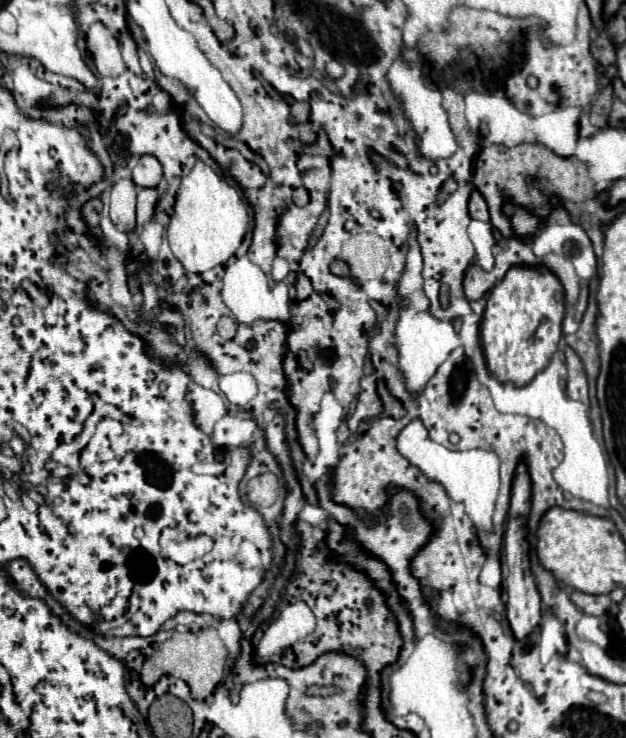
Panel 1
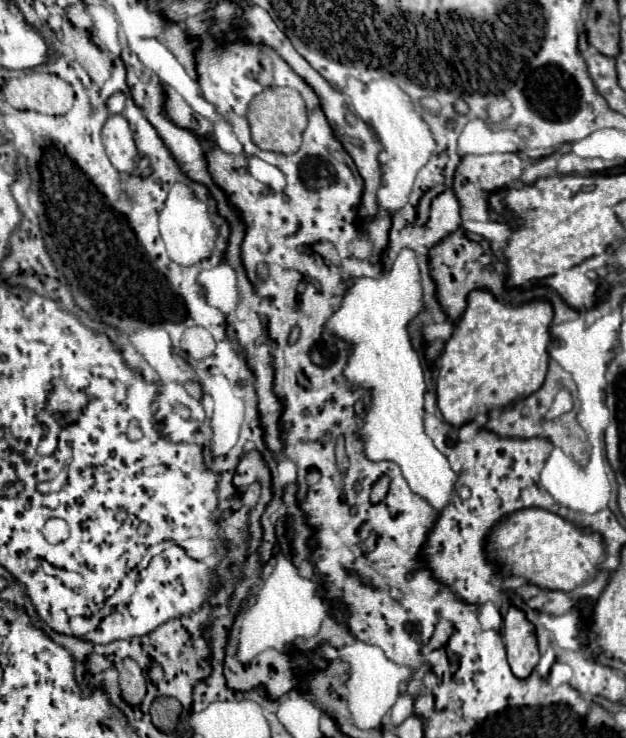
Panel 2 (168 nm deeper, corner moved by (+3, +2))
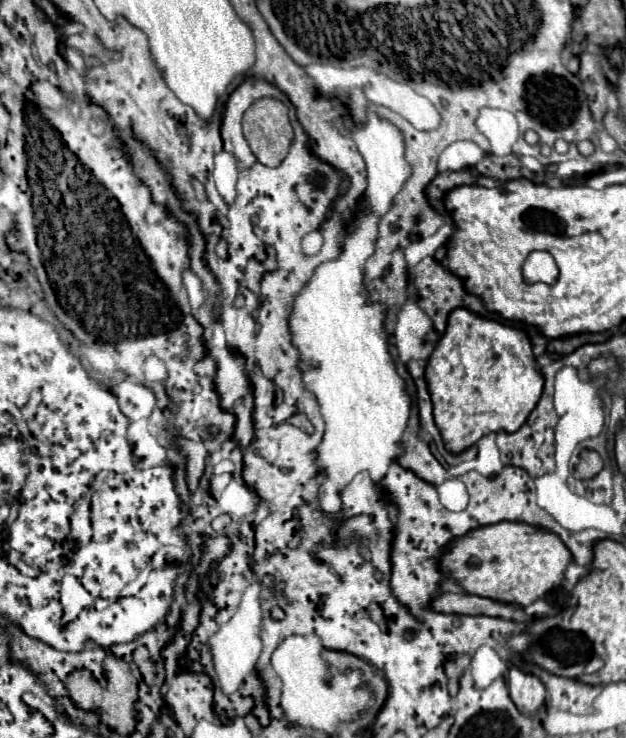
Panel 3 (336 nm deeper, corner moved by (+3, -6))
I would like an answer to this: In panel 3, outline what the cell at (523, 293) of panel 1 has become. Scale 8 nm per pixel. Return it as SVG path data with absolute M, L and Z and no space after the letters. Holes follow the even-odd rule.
M457 308L457 312L449 314L447 330L439 338L433 354L427 360L425 380L433 402L433 418L443 436L445 448L451 454L461 454L469 446L473 446L479 438L491 432L515 432L527 420L529 412L537 406L543 390L543 376L539 374L531 350L531 342L523 330L505 326L495 320L487 320L481 316L473 316L473 312L465 312L465 308Z

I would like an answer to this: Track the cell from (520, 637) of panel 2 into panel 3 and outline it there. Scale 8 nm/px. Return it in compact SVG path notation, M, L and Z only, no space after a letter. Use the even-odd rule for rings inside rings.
M511 668L507 686L509 686L511 700L523 714L535 714L543 708L545 686L541 684L541 680L537 680L537 676L531 676L517 668Z

